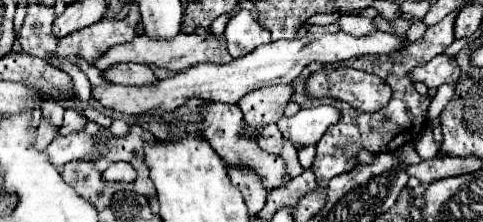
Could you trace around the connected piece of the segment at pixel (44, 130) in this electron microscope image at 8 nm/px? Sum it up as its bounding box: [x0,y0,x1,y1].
[35,117,57,149]

